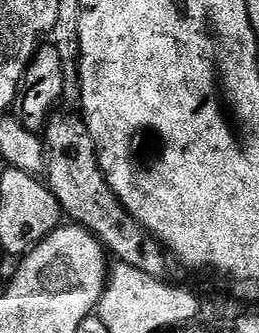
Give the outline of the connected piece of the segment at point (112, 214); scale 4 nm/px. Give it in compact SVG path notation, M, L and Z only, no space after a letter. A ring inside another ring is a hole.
M57 112L50 117L43 131L47 185L61 205L70 223L89 230L116 261L129 264L157 279L164 279L171 255L160 240L125 210L124 204L111 192L105 173L97 159L97 149L85 126L84 117Z

